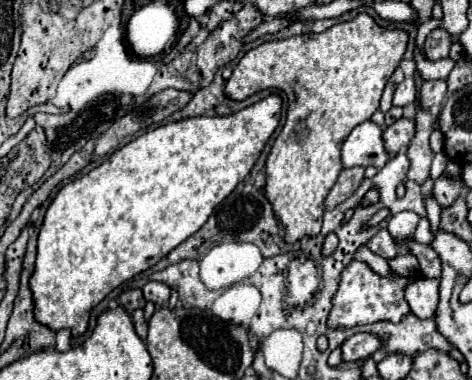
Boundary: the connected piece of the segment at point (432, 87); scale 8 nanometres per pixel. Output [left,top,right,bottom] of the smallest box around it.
[420,80,446,110]

